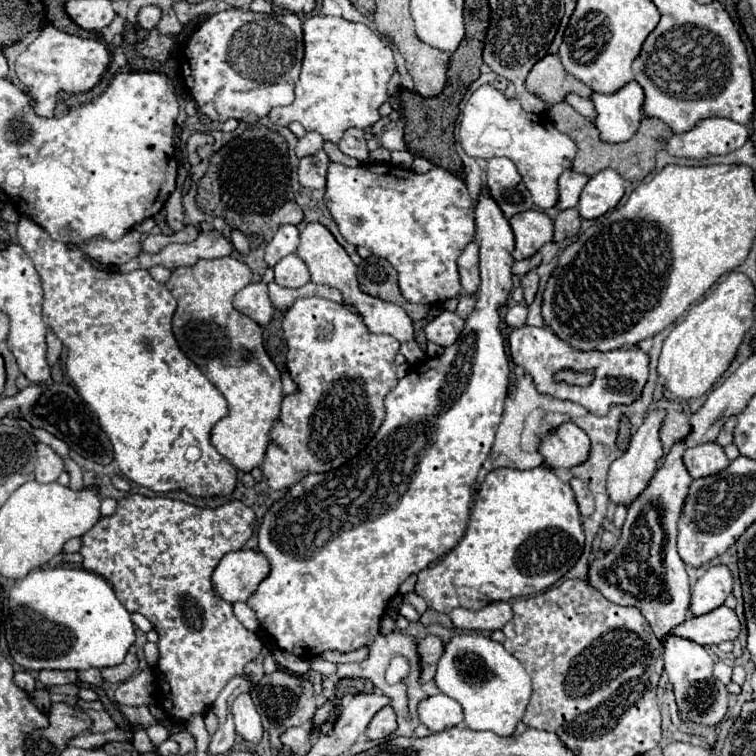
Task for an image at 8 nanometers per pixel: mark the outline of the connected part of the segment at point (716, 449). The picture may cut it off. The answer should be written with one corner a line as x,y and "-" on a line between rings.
704,443
690,447
684,453
684,465
694,479
700,479
720,473
730,465
730,461
718,443

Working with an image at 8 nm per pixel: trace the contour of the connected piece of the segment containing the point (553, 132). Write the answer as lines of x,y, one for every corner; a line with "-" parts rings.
492,85
478,87
464,105
460,121
460,145
470,157
508,157
514,161
524,185
532,193
534,205
540,209
550,209
558,201
558,177
564,169
572,167
576,157
576,143
560,133
548,115
526,113
516,97
506,97
500,89

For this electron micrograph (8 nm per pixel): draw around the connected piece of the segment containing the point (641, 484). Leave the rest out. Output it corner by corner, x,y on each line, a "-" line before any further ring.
652,411
644,417
644,423
636,429
636,433
632,435
630,439
630,445
628,449
624,451
622,457
618,457
612,465
610,465
610,471
608,471
608,495
614,503
624,503
624,505
630,505
648,485
648,481
652,479
654,471
656,471
656,465
658,465
658,459
664,455
662,451
662,441
658,437
658,431
660,431
660,425
662,425
662,419
664,419
664,411

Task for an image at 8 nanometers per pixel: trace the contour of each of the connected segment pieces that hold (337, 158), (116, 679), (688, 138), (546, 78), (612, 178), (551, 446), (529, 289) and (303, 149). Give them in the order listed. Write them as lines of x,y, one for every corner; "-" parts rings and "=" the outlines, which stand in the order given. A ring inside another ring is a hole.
326,143
326,145
324,145
324,151
328,153
328,157
330,157
334,163
342,163
342,165
348,165
348,167
356,167
356,165
358,165
358,161
356,161
354,157
344,155
334,143
=
128,653
126,659
120,665
116,665
116,667
104,667
102,669
102,677
104,677
104,681
110,681
110,683
122,683
122,681
126,681
136,671
136,667
138,667
136,655
=
724,117
700,119
690,131
668,139
666,151
676,157
704,159
708,155
726,155
748,141
746,125
=
544,55
528,73
526,79
526,89
540,97
546,107
552,107
554,103
564,101
566,93
576,93
580,97
590,97
592,89
572,77
560,63
558,55
=
604,169
588,179
580,195
578,213
582,219
598,219
618,205
624,195
624,179
614,169
=
568,421
550,431
540,441
538,451
550,467
570,469
588,459
590,439
578,425
=
528,271
524,277
520,277
520,285
524,289
524,301
530,305
534,301
534,295
538,291
538,275
536,271
=
306,133
302,139
298,139
296,145
296,155
298,157
308,157
308,155
316,155
324,145
324,139
318,133

